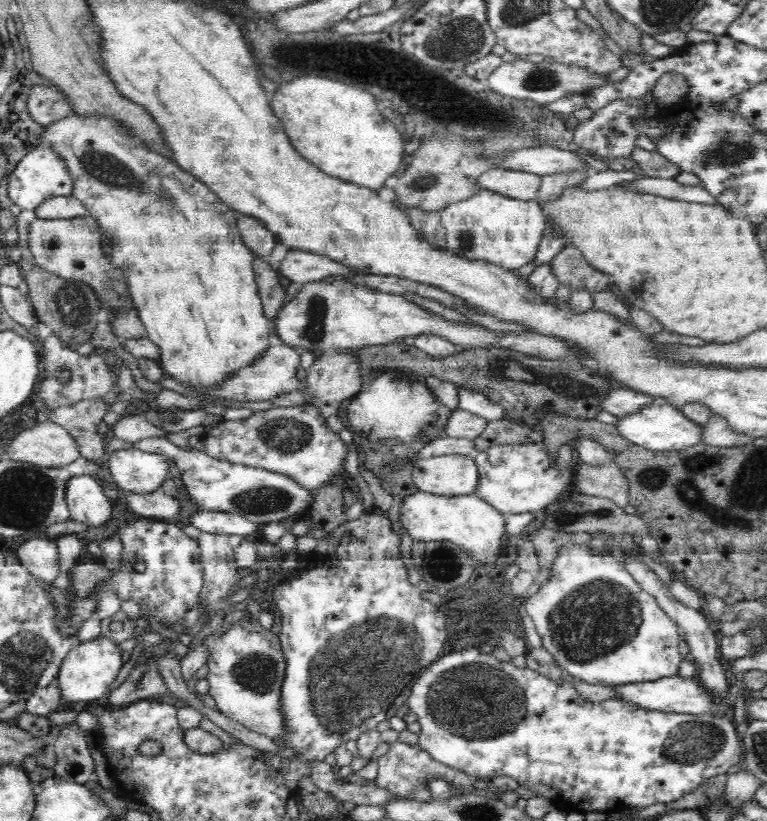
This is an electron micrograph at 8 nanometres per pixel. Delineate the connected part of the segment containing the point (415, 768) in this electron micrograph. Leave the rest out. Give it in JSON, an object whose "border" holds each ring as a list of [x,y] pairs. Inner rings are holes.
{"border":[[[397,741],[392,742],[389,746],[388,752],[384,756],[380,756],[377,760],[377,777],[374,781],[380,786],[385,786],[392,792],[397,792],[398,794],[409,795],[414,790],[414,782],[418,778],[422,778],[424,774],[432,774],[432,772],[435,772],[435,774],[443,774],[451,784],[457,787],[473,788],[471,784],[476,779],[468,777],[462,771],[457,771],[456,769],[444,766],[444,764],[432,761],[432,758],[424,750],[421,750],[418,745],[410,746]]]}

